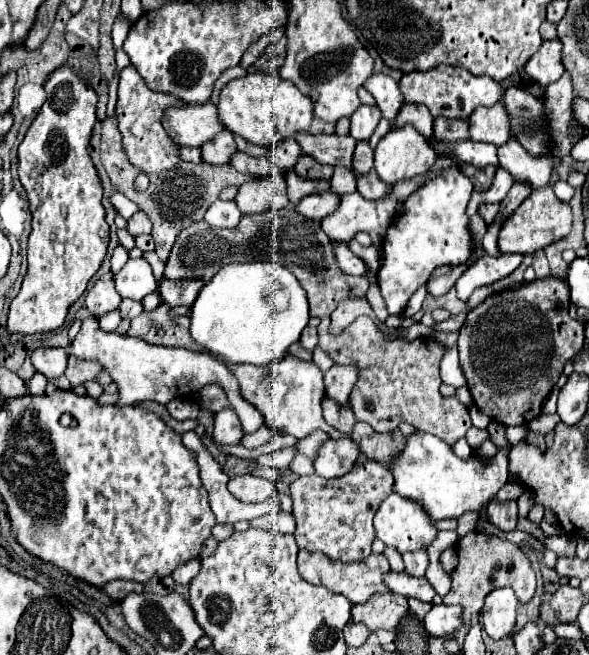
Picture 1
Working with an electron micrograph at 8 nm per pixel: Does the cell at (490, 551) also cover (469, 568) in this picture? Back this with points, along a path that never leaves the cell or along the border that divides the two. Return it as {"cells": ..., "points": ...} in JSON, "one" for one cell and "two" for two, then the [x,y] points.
{"cells":"one","points":[[469,567]]}

